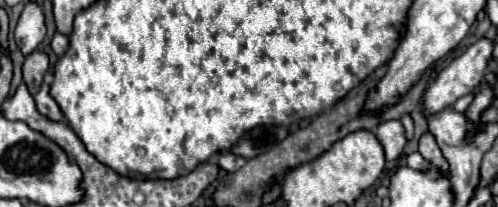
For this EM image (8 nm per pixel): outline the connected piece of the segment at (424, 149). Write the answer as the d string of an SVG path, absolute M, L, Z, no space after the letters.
M427 132L427 134L423 134L423 136L419 138L419 154L421 154L425 160L433 162L433 166L437 166L439 170L443 170L443 172L449 170L449 166L445 164L443 156L441 156L441 150L439 150L439 146L437 146L437 142L435 142L435 136L433 136L431 132Z

